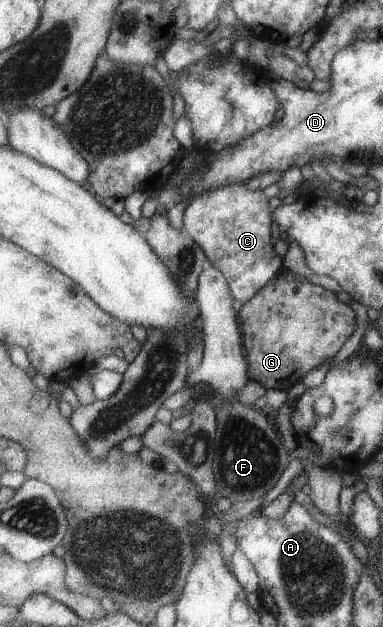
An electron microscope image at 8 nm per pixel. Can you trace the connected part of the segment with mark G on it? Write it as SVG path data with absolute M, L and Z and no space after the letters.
M290 270L288 272L281 272L280 274L275 275L275 277L273 277L273 279L271 279L267 285L265 285L262 289L259 289L259 291L255 293L255 296L249 302L246 302L243 307L241 307L240 312L238 313L238 318L240 321L242 341L246 361L249 367L250 377L252 380L263 385L263 387L265 387L267 390L283 390L286 392L288 392L289 389L295 384L301 383L309 371L314 368L318 368L327 360L333 359L345 341L349 339L357 327L356 315L353 309L351 309L350 305L341 303L341 301L337 299L337 294L333 293L333 291L329 291L329 289L325 289L325 287L315 285L314 283L307 281L307 279L304 279Z

